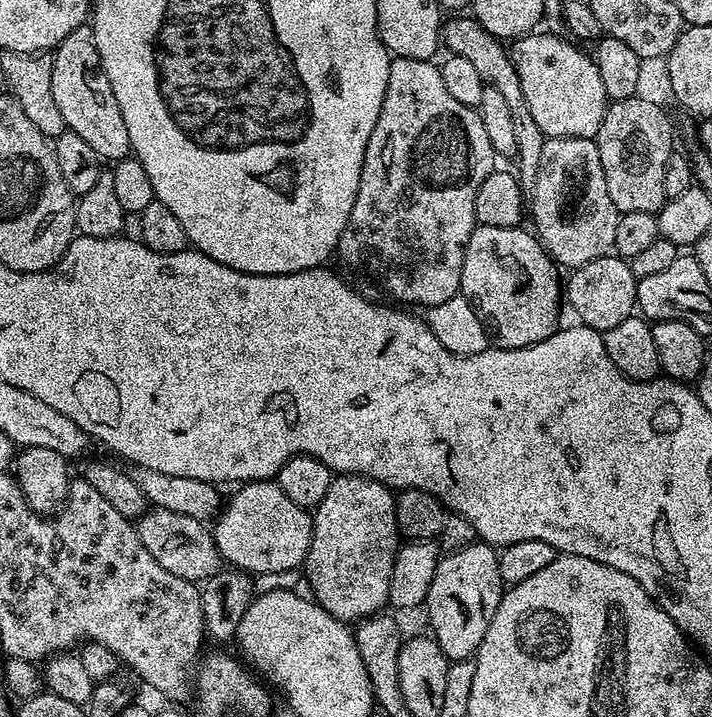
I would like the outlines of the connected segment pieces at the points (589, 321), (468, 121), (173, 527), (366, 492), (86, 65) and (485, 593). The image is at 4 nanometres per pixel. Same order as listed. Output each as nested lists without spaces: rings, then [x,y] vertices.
[[[609,254],[586,262],[586,266],[575,269],[566,280],[566,304],[576,311],[575,319],[601,334],[608,332],[618,322],[626,322],[636,311],[636,275],[629,261]]]
[[[397,56],[388,62],[388,85],[382,102],[382,110],[378,114],[378,122],[374,122],[374,130],[370,134],[370,142],[366,142],[366,154],[362,162],[362,174],[358,182],[358,194],[354,198],[354,210],[350,210],[350,218],[346,222],[346,230],[342,230],[342,238],[338,249],[341,256],[352,268],[373,276],[390,295],[393,301],[404,306],[421,304],[424,310],[438,306],[447,299],[454,298],[460,292],[462,278],[462,262],[466,258],[466,246],[470,242],[470,234],[478,227],[474,202],[478,198],[478,186],[486,182],[486,178],[494,171],[494,153],[490,146],[490,138],[486,138],[486,126],[482,126],[482,118],[476,108],[457,102],[446,90],[442,82],[439,67],[432,60],[418,58],[402,58]]]
[[[152,508],[139,517],[136,532],[142,538],[142,546],[154,554],[158,566],[166,566],[166,570],[170,570],[170,574],[178,574],[178,578],[203,582],[221,571],[222,561],[216,549],[216,539],[212,536],[212,528],[203,520]]]
[[[340,474],[326,490],[326,498],[312,512],[312,541],[308,557],[302,565],[306,584],[312,587],[311,595],[334,618],[345,622],[367,620],[377,615],[380,607],[388,604],[390,594],[390,570],[394,570],[396,550],[402,537],[396,530],[396,496],[393,489],[371,480],[368,476]]]
[[[87,23],[70,30],[66,38],[54,50],[53,95],[62,113],[65,127],[85,139],[102,160],[115,162],[131,155],[132,143],[126,131],[118,98],[100,65],[98,50],[92,41],[92,30]]]
[[[483,542],[441,555],[438,570],[434,570],[434,582],[430,582],[426,609],[432,623],[431,635],[449,661],[471,660],[482,646],[482,638],[486,638],[486,630],[506,591],[498,570],[499,561],[497,549]]]

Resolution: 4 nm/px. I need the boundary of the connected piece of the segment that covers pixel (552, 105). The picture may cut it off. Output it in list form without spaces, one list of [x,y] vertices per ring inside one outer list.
[[[529,34],[520,37],[510,48],[512,61],[522,82],[522,94],[526,94],[526,106],[530,106],[534,122],[538,122],[548,138],[595,138],[610,103],[595,59],[575,46],[580,47],[563,36]]]

